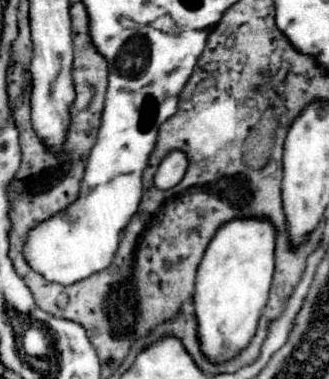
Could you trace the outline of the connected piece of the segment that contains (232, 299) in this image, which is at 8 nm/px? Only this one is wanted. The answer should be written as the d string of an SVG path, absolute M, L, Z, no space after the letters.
M233 219L211 239L197 269L193 313L203 357L211 363L231 361L257 331L275 267L275 229L267 219Z

